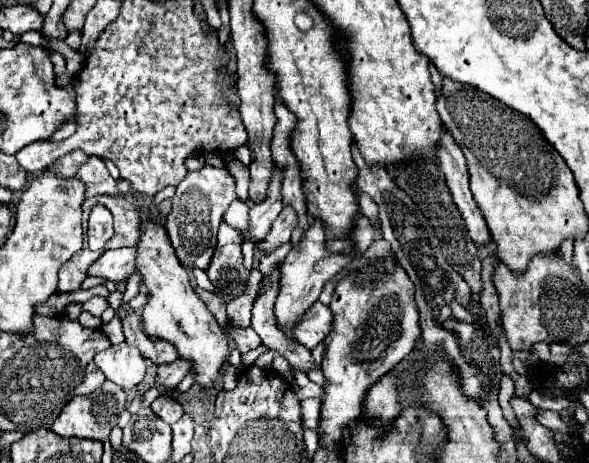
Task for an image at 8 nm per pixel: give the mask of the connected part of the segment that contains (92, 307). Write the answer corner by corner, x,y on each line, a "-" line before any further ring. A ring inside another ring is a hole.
91,298
89,302
83,302
83,310
91,312
93,316
101,316
101,312
107,308
105,298

